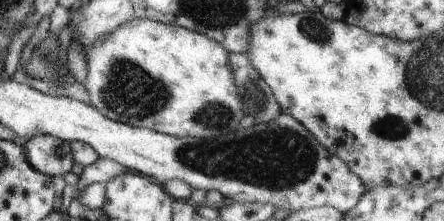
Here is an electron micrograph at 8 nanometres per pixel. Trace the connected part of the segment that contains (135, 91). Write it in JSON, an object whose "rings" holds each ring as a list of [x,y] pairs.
{"rings":[[[136,18],[95,40],[84,52],[87,65],[82,86],[91,106],[110,121],[169,136],[205,140],[233,132],[245,116],[228,65],[228,52],[198,32],[174,24]]]}

